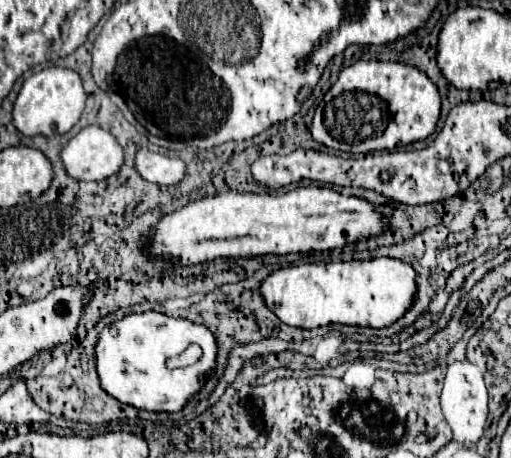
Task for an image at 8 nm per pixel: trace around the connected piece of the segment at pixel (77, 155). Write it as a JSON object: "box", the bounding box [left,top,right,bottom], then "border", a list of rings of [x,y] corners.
{"box":[61,126,123,180],"border":[[[87,126],[63,146],[61,162],[71,178],[87,180],[87,176],[95,176],[95,172],[109,178],[123,166],[123,150],[107,130]]]}

